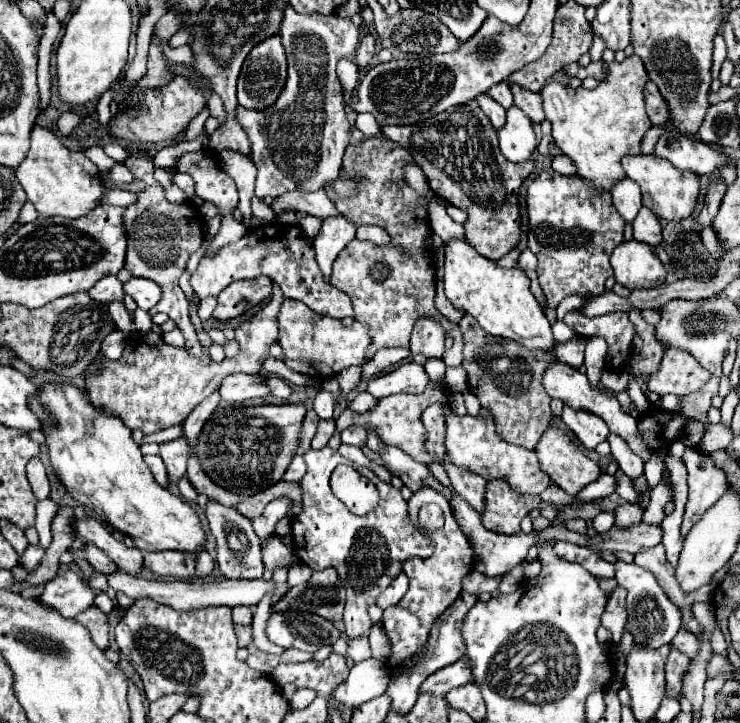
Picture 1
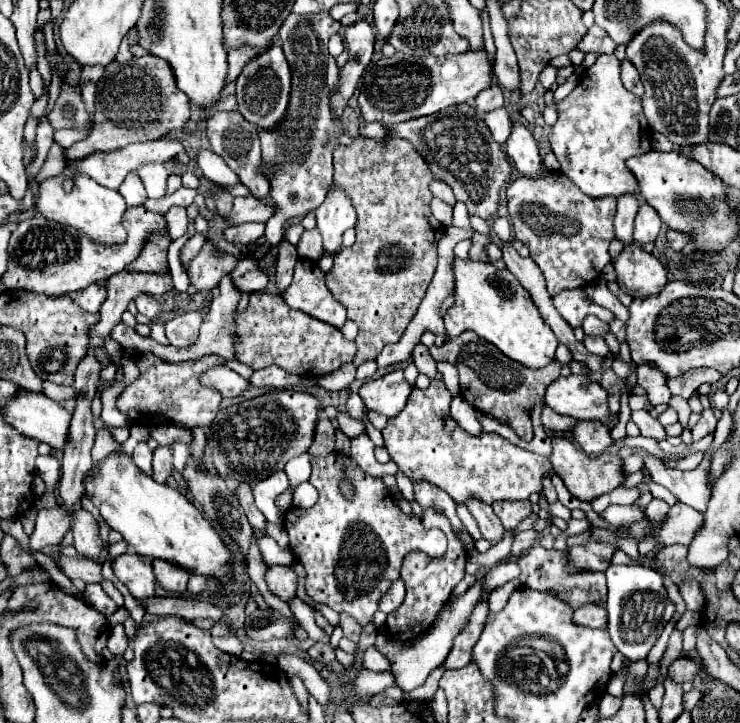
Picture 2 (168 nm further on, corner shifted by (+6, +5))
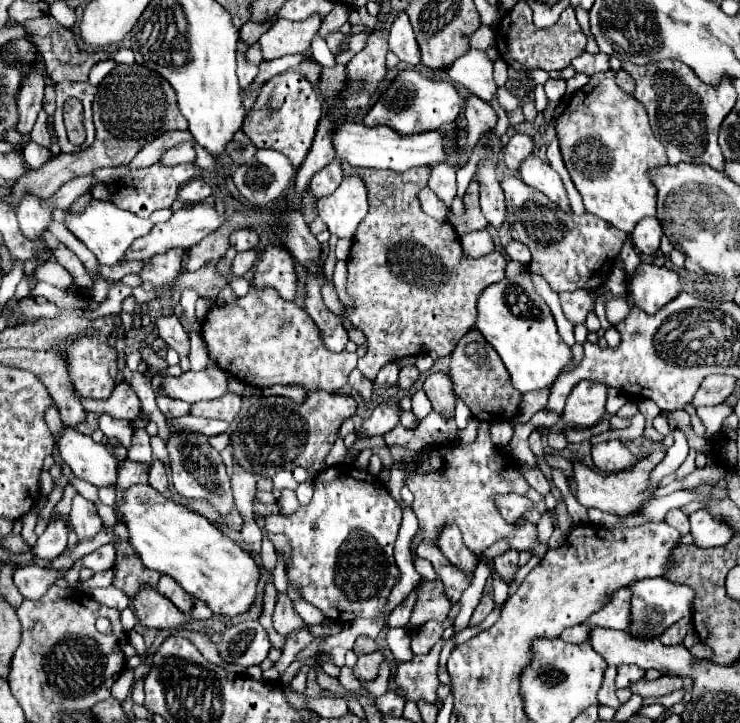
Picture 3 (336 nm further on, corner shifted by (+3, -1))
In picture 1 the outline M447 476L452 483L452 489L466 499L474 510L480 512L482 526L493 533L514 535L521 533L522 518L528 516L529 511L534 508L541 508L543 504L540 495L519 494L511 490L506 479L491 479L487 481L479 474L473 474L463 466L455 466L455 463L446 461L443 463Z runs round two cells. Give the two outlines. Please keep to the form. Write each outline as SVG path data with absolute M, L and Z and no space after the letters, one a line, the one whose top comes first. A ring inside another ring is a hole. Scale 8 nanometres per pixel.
M446 461L443 463L447 476L452 483L452 489L466 499L474 510L481 512L485 507L485 487L487 480L479 474L473 474L463 466L455 466L455 463Z
M491 479L485 487L485 507L480 512L482 526L493 533L514 535L521 533L522 518L528 516L529 511L544 505L540 495L519 494L511 490L506 479Z

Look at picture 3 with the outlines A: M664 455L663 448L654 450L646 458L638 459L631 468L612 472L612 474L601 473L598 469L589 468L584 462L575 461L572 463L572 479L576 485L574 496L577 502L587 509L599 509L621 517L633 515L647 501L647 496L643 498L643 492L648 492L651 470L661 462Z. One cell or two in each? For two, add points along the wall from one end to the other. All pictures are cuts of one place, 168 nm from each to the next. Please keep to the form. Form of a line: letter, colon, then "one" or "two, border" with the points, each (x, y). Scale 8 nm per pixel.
A: one

